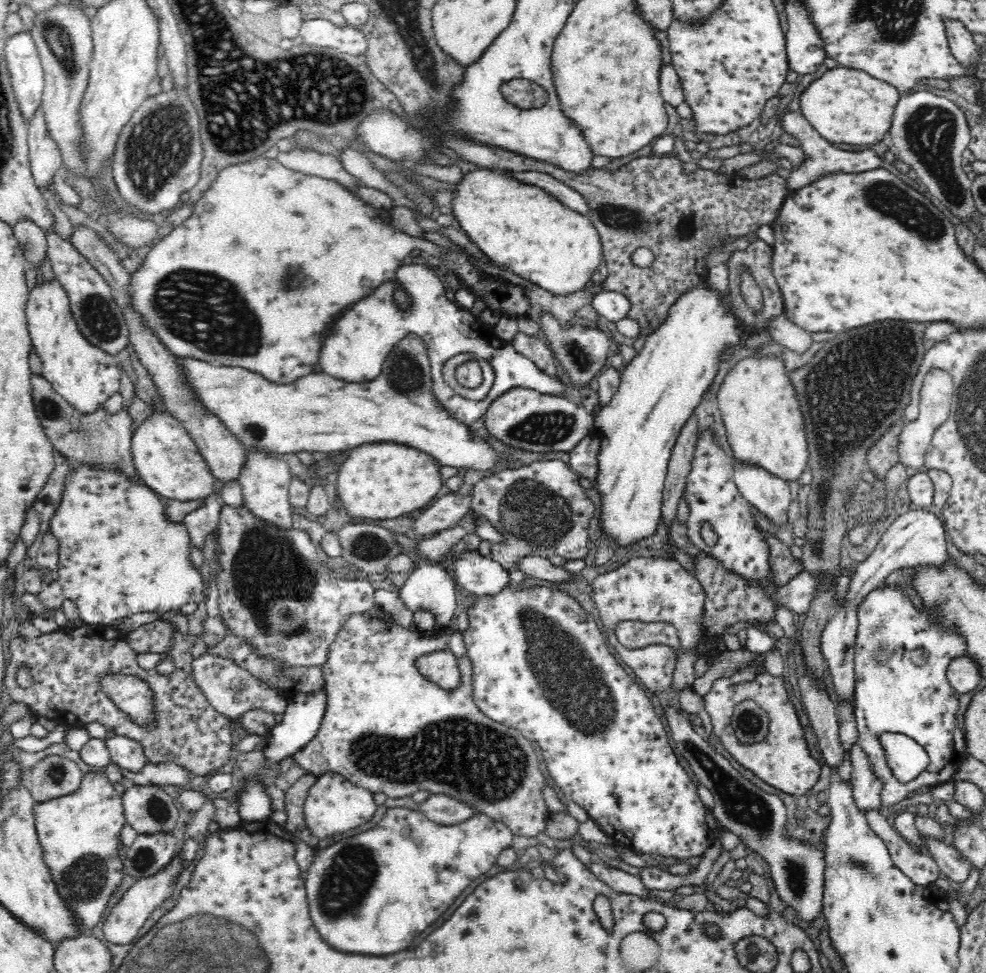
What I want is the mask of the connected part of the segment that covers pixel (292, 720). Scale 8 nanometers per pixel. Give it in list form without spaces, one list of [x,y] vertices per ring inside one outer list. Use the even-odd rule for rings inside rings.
[[[323,687],[320,692],[300,694],[287,703],[286,710],[283,712],[282,721],[270,732],[268,746],[263,751],[267,764],[278,763],[290,757],[293,752],[296,752],[315,735],[326,706],[325,702],[326,695]]]

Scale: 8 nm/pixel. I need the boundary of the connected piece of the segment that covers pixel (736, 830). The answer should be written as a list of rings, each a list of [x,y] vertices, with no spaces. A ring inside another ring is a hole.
[[[666,700],[662,704],[664,718],[670,728],[670,738],[675,750],[689,762],[699,784],[707,787],[714,797],[713,813],[721,828],[738,835],[740,842],[758,853],[768,863],[776,895],[791,907],[805,922],[811,923],[823,910],[824,852],[806,841],[794,839],[786,834],[786,806],[776,794],[765,792],[750,780],[740,775],[730,762],[716,752],[708,741],[692,728],[688,713],[676,702]]]

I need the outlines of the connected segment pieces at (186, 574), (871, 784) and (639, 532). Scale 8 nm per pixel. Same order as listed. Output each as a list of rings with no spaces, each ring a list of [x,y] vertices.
[[[76,464],[70,470],[65,481],[62,494],[62,502],[54,516],[50,520],[49,530],[56,535],[60,543],[60,556],[57,566],[58,582],[62,585],[63,593],[66,599],[73,600],[78,607],[79,618],[88,624],[110,625],[117,618],[122,618],[126,615],[131,615],[137,612],[158,611],[164,614],[166,611],[180,609],[189,602],[200,603],[204,600],[205,584],[202,580],[200,570],[194,570],[189,561],[187,550],[190,546],[189,536],[186,534],[184,527],[180,524],[171,524],[164,517],[164,501],[160,495],[150,489],[146,484],[138,484],[125,478],[119,472],[111,470],[98,470],[93,466],[84,466]]]
[[[858,740],[854,741],[847,750],[851,764],[850,781],[854,785],[852,796],[854,803],[865,811],[867,808],[882,808],[884,802],[884,780],[880,779],[874,771],[870,755],[860,746]]]
[[[704,282],[702,286],[696,286],[692,288],[690,292],[686,292],[674,307],[670,310],[670,317],[654,334],[650,334],[647,337],[646,342],[636,356],[630,361],[624,372],[621,374],[621,386],[619,387],[616,395],[605,404],[604,409],[594,418],[594,427],[603,434],[605,442],[603,443],[603,450],[600,451],[600,474],[598,474],[598,484],[594,484],[594,488],[598,490],[601,499],[601,514],[598,518],[600,522],[600,528],[604,530],[604,534],[608,536],[612,546],[626,546],[630,545],[638,540],[646,538],[650,534],[656,534],[658,532],[658,526],[660,526],[660,520],[663,518],[661,510],[663,504],[663,492],[665,491],[665,476],[667,475],[667,468],[671,457],[671,451],[676,445],[680,430],[684,427],[686,420],[692,416],[694,410],[697,408],[702,400],[702,396],[710,388],[716,374],[718,372],[718,364],[720,363],[720,356],[726,348],[730,346],[742,345],[748,334],[743,332],[741,325],[735,320],[733,312],[731,312],[731,303],[721,300],[721,296],[715,292],[715,290],[709,289],[709,283]]]

